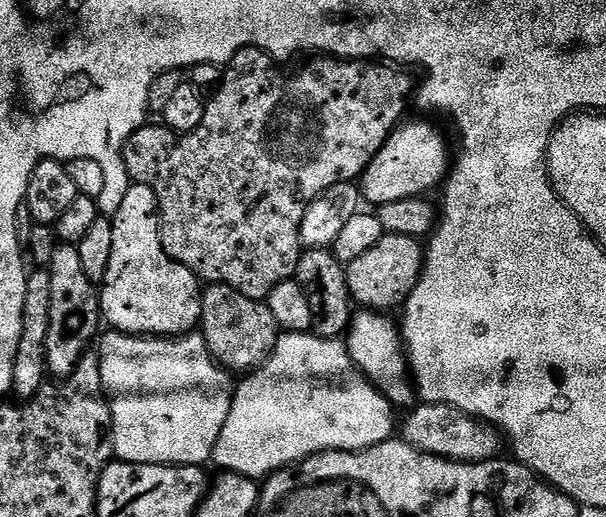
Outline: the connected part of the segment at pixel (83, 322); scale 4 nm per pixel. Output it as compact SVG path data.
M76 245L57 246L46 269L50 273L50 333L46 337L46 371L49 376L56 375L52 377L71 377L80 364L80 358L89 354L91 347L88 346L92 342L93 346L101 334L100 292L97 284L86 277Z

